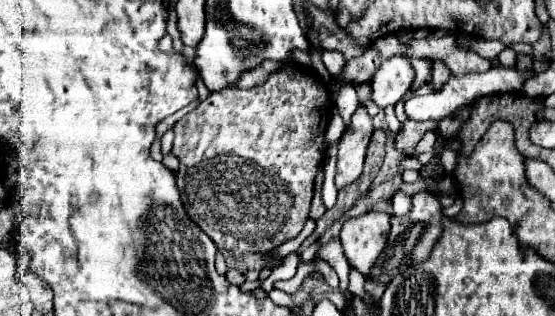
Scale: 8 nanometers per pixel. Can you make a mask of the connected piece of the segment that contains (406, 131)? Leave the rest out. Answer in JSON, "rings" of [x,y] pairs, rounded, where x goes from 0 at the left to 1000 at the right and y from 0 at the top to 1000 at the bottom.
{"rings":[[[735,380],[728,386],[717,424],[714,424],[714,443],[710,443],[710,462],[714,475],[721,475],[728,494],[753,494],[742,468],[757,449],[757,437],[764,430],[769,415],[786,415],[789,389],[780,383],[750,386]]]}

